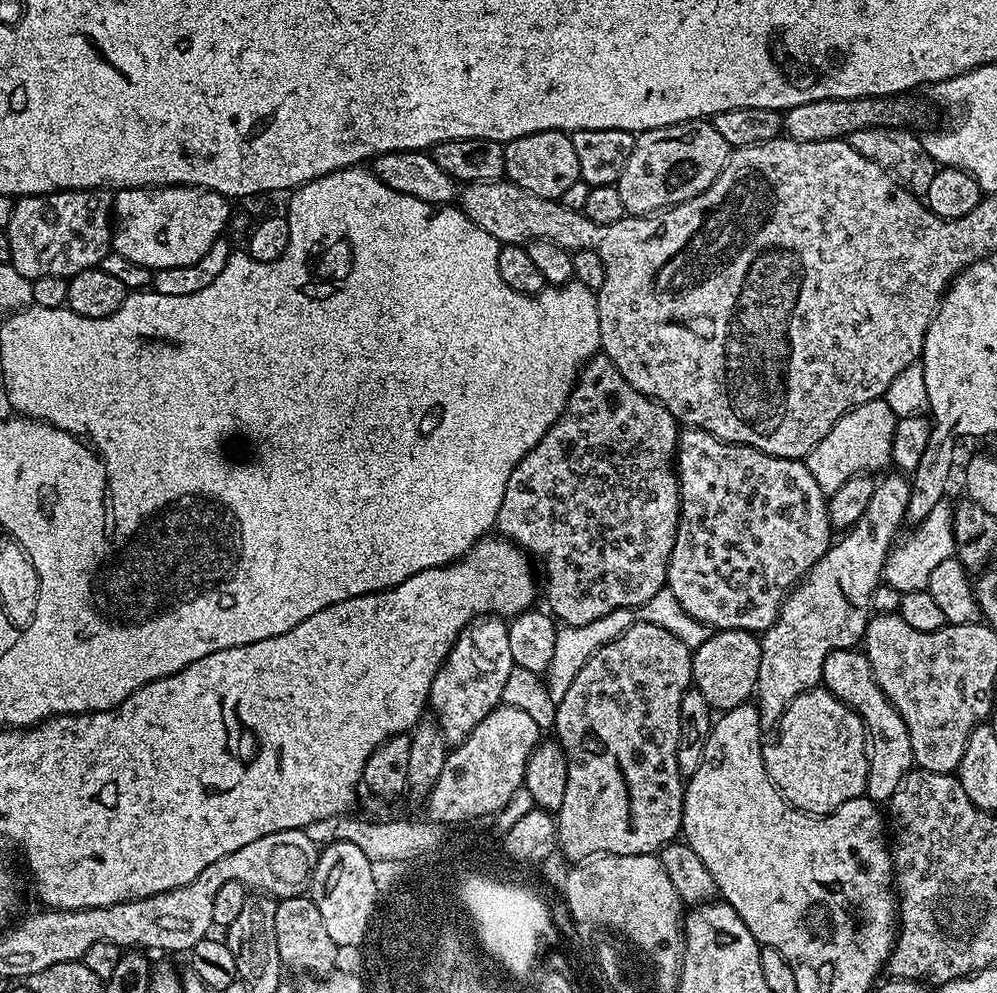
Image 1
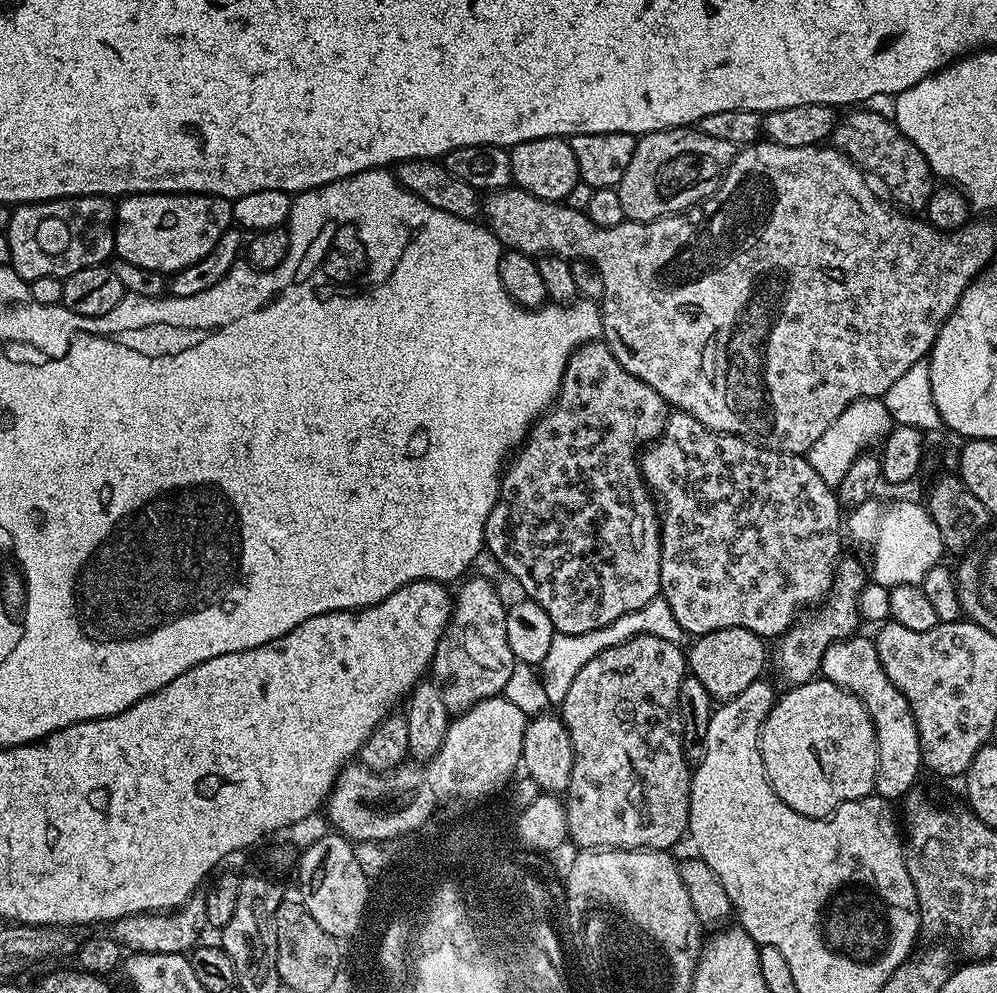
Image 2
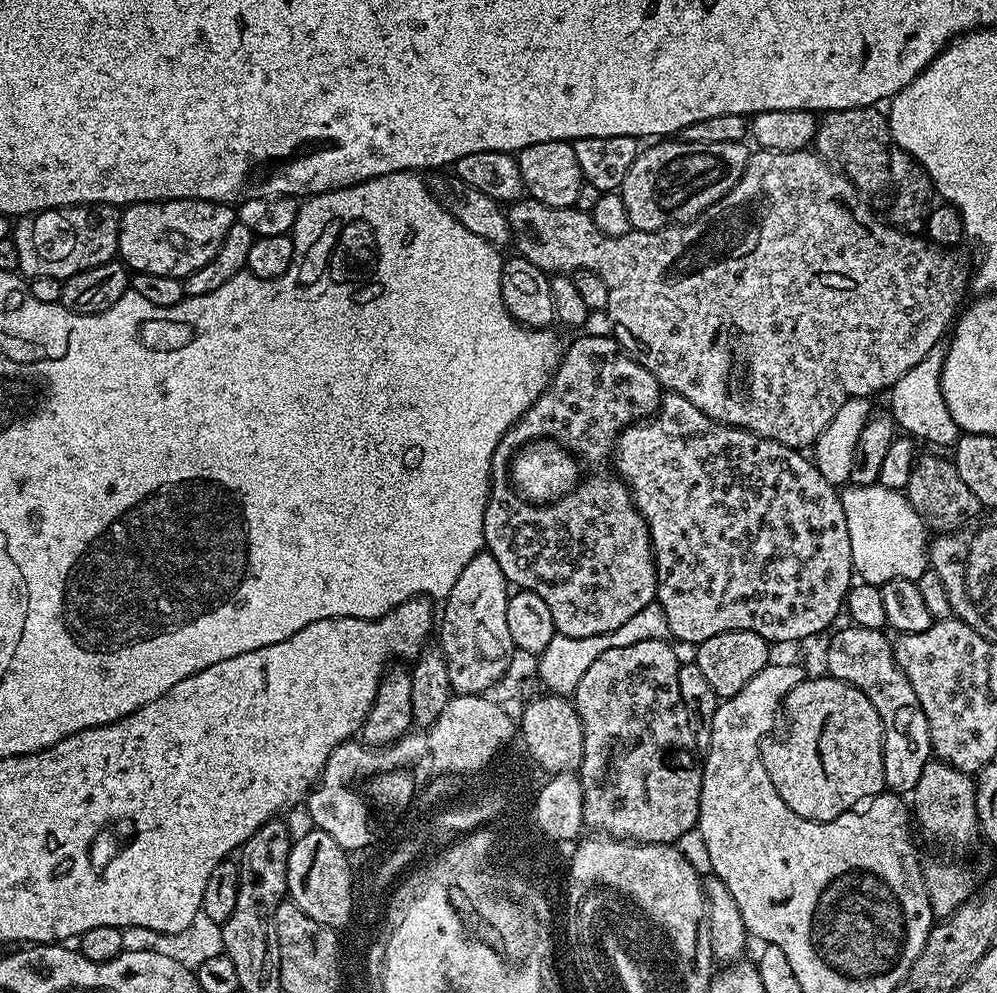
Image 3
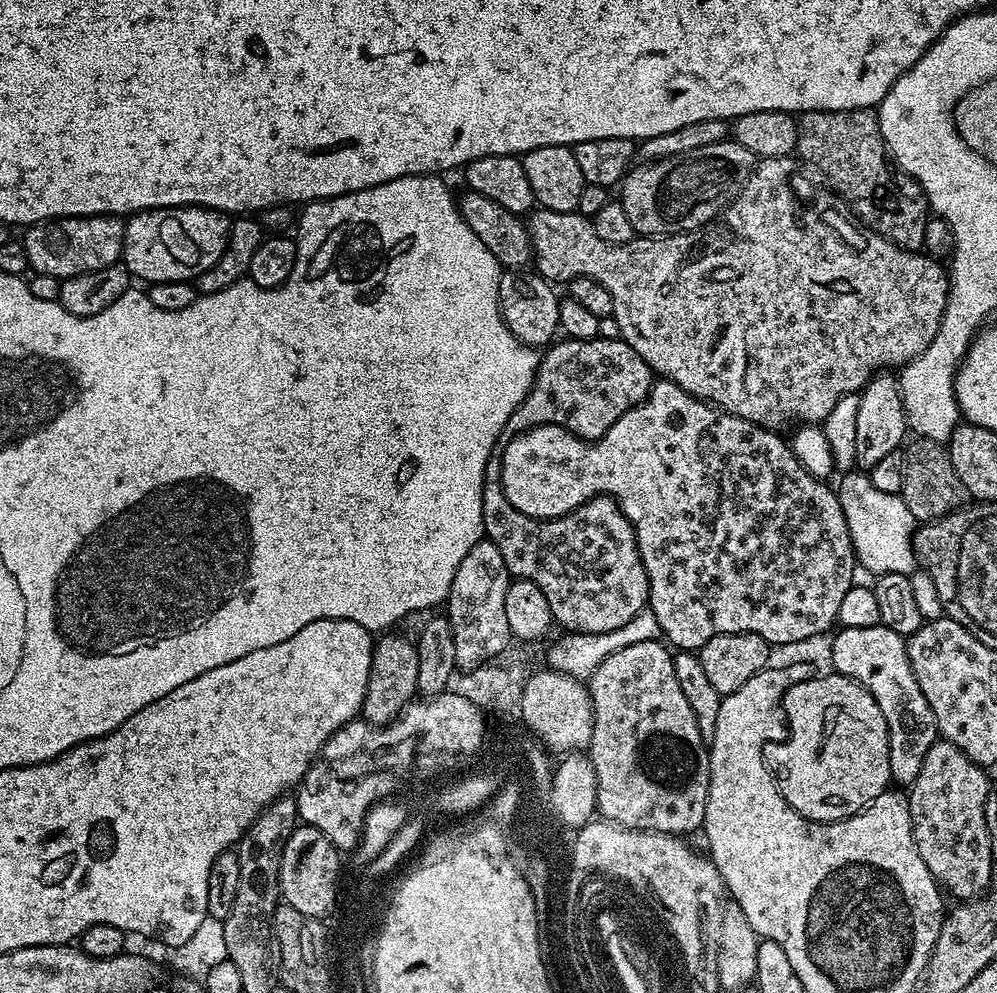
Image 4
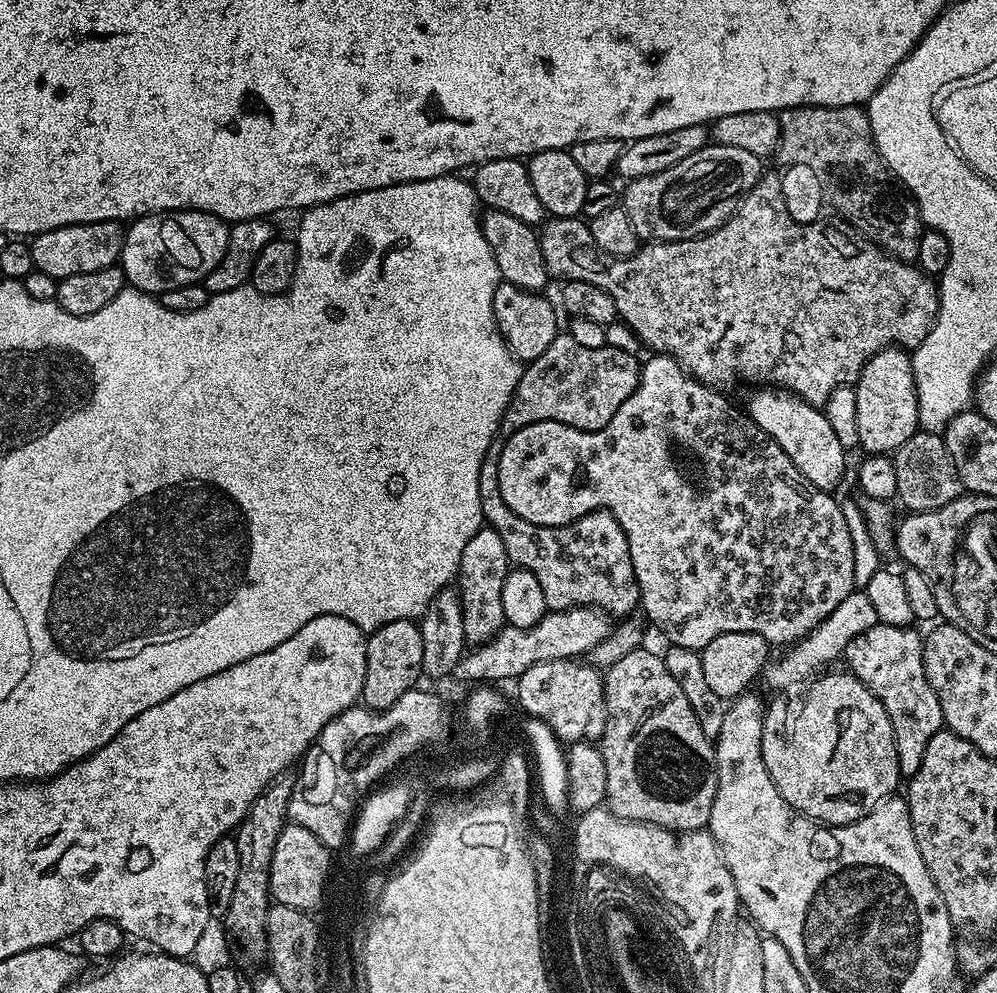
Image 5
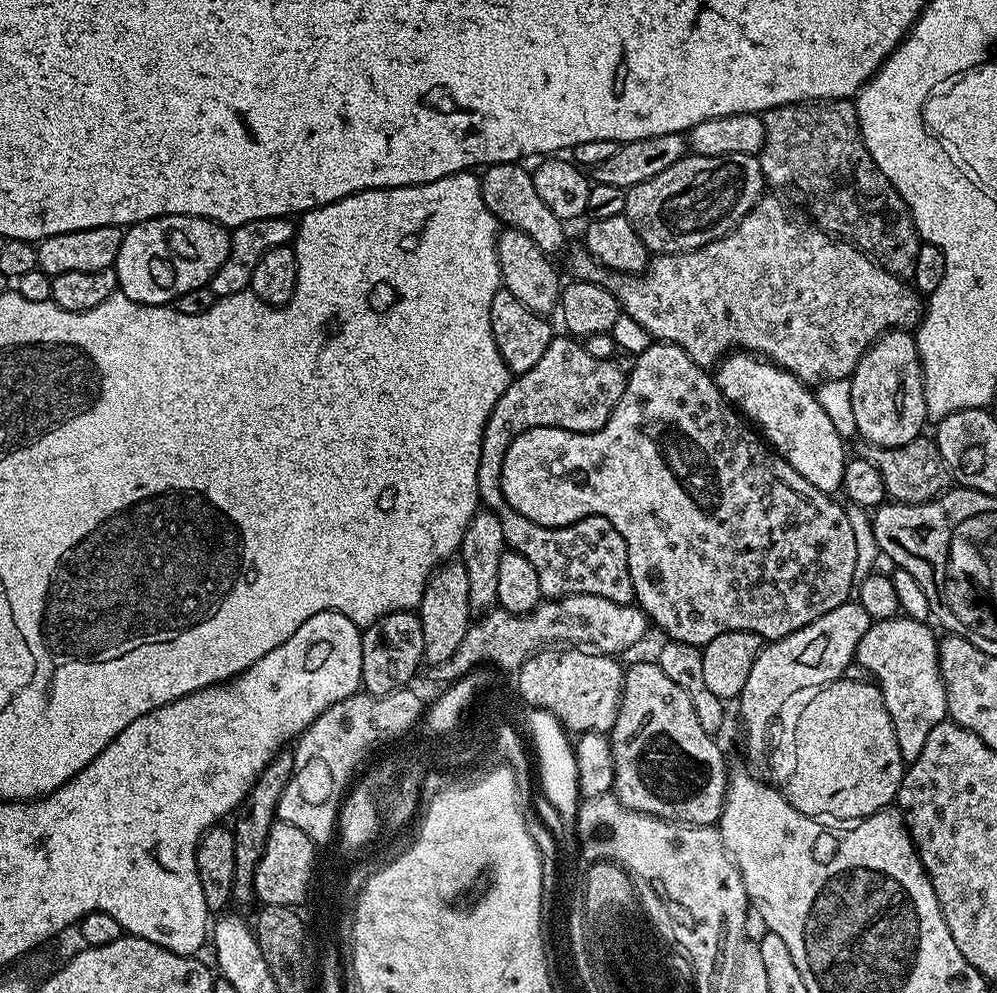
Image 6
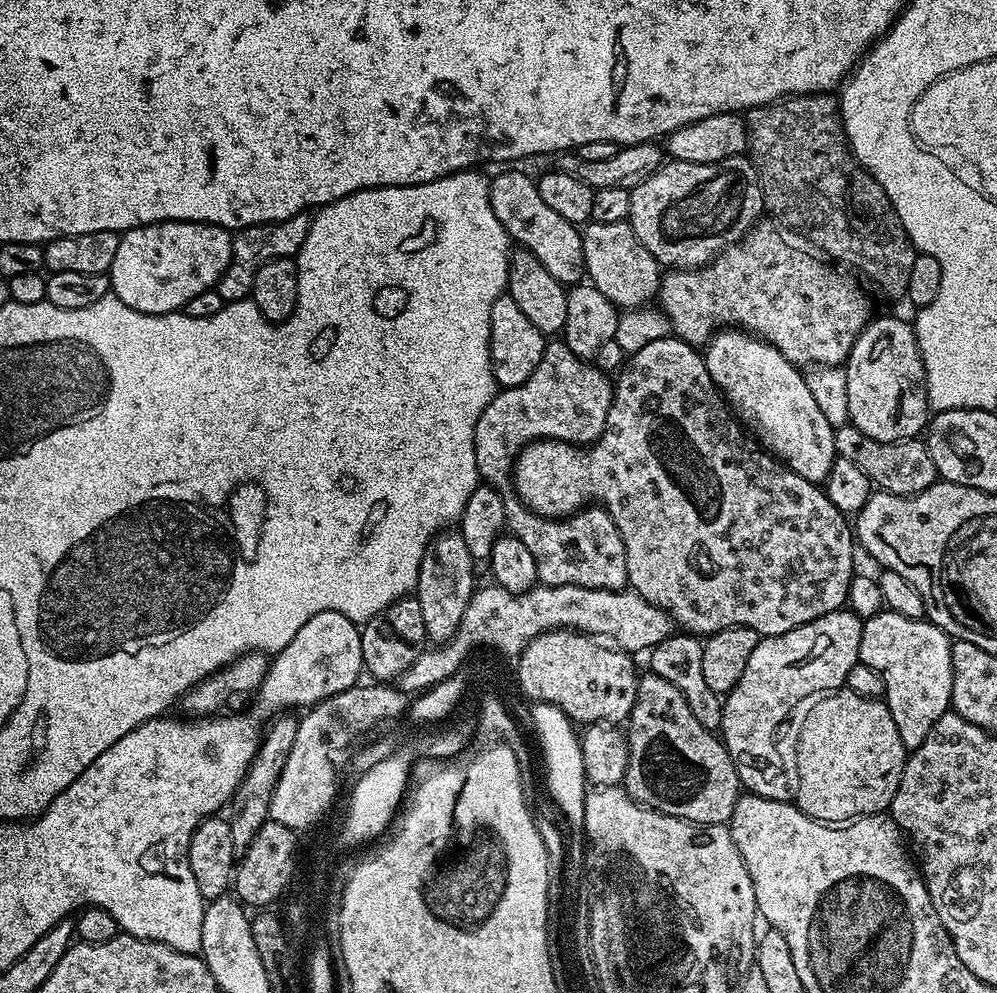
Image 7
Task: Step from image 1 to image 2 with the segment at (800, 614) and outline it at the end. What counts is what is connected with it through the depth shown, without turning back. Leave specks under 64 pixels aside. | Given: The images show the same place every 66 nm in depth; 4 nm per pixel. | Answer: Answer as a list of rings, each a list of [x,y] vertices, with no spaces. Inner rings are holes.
[[[845,555],[836,565],[836,577],[832,580],[832,591],[817,607],[817,612],[809,611],[801,615],[796,623],[779,637],[776,648],[776,664],[780,667],[780,676],[785,685],[795,686],[813,679],[820,671],[822,654],[834,642],[845,640],[848,636],[857,635],[861,627],[860,595],[866,583],[866,564],[854,557]]]

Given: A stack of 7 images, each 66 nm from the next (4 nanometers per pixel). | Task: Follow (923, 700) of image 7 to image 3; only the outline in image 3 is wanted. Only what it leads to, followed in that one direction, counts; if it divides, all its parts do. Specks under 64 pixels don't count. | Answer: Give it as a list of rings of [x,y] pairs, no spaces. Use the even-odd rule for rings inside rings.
[[[847,627],[841,632],[831,633],[832,641],[824,656],[828,663],[827,675],[862,690],[862,694],[866,694],[866,698],[874,702],[874,710],[878,710],[878,718],[882,718],[884,731],[884,787],[889,792],[910,794],[914,786],[918,786],[922,770],[926,770],[928,761],[934,756],[926,710],[922,710],[922,702],[918,702],[918,694],[914,694],[914,686],[910,686],[910,678],[906,678],[906,674],[898,666],[896,656],[892,653],[893,641],[887,640],[883,636],[885,633],[878,628]]]

